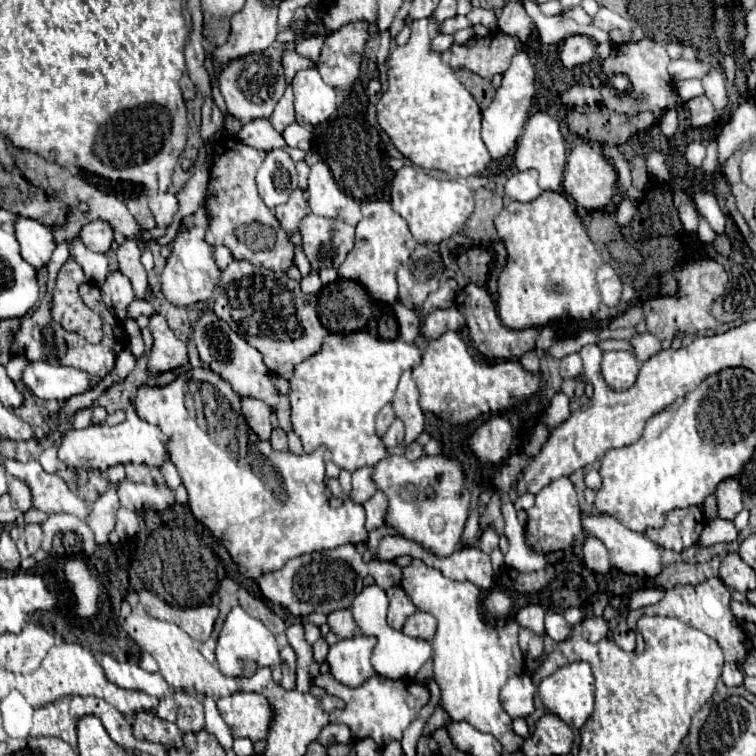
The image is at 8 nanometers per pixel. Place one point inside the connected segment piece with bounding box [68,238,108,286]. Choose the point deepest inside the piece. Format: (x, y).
(94, 265)

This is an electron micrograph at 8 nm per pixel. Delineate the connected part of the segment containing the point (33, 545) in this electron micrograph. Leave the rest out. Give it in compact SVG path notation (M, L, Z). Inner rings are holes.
M28 524L28 526L24 526L22 540L26 544L28 554L32 556L40 548L40 540L42 540L42 528L40 528L40 524Z

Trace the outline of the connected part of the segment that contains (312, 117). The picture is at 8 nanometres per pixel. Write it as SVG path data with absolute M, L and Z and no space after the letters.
M316 68L300 70L294 80L294 108L302 124L326 122L336 110L336 92L328 86Z

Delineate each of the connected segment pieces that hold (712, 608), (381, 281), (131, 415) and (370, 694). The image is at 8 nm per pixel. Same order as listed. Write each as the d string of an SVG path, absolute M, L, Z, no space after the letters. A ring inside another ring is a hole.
M710 578L710 580L696 584L696 586L674 586L672 590L668 590L664 594L664 598L658 604L646 606L646 608L640 608L640 610L632 610L628 614L626 622L636 632L636 622L642 616L674 616L674 618L686 622L688 626L692 626L692 628L708 634L710 638L714 638L720 644L726 662L744 664L746 654L748 654L748 648L746 648L748 636L746 636L742 624L738 622L738 618L732 614L730 602L732 602L732 596L730 596L730 590L724 586L724 582L720 578Z
M384 200L366 202L362 204L362 220L356 226L356 244L354 250L348 254L344 264L338 268L338 276L346 280L356 280L366 292L384 304L392 304L398 298L398 284L396 272L402 264L408 262L410 254L414 252L416 242L408 232L402 216L392 210L392 206Z
M126 410L126 420L116 426L88 426L84 430L68 430L64 436L64 442L58 446L58 458L66 466L74 468L94 468L94 470L106 470L116 464L146 464L160 468L164 462L168 462L168 450L166 450L168 438L154 426L150 426L146 420L138 418L136 410Z
M320 674L316 680L316 686L322 686L328 694L334 694L344 700L344 710L338 710L330 716L330 722L346 724L352 732L354 740L372 738L380 748L394 740L402 740L402 732L418 718L418 712L422 706L428 704L430 692L418 684L418 682L406 682L406 680L388 680L378 674L370 676L364 684L358 688L350 688L346 684L340 684L332 678L332 674Z

